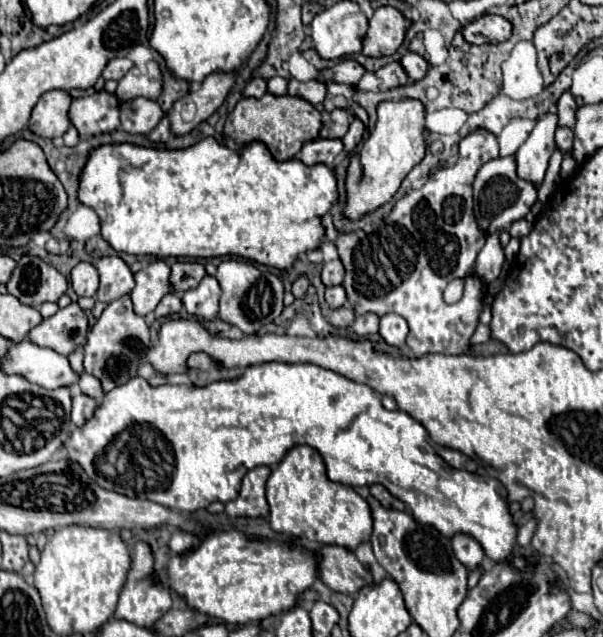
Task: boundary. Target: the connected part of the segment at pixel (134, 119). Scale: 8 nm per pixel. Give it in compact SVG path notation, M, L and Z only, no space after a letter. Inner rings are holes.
M137 97L133 101L121 103L121 127L127 133L141 133L147 135L153 127L159 125L165 113L157 105L157 101Z

